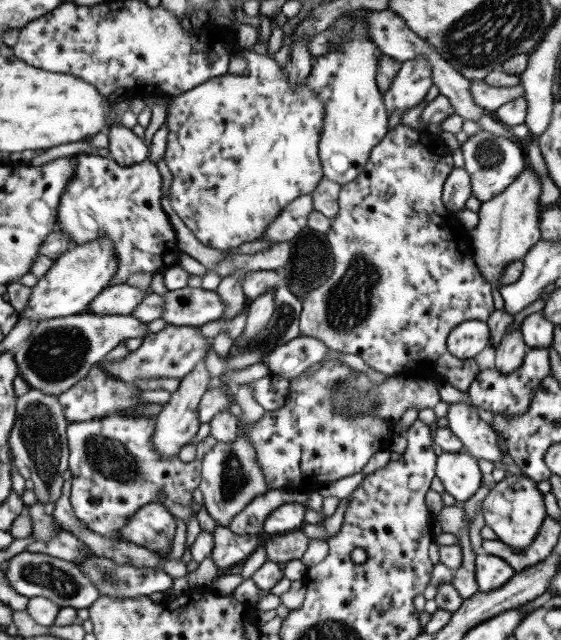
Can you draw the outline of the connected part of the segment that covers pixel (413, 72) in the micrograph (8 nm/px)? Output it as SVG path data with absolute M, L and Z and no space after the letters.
M410 58L399 64L390 86L381 92L386 116L403 114L424 99L432 86L430 63L424 58Z

